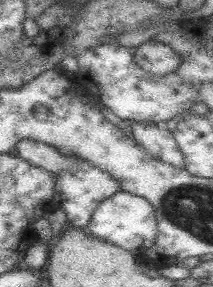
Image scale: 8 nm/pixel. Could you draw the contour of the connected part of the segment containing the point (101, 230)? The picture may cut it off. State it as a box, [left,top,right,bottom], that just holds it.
[82,191,156,253]

